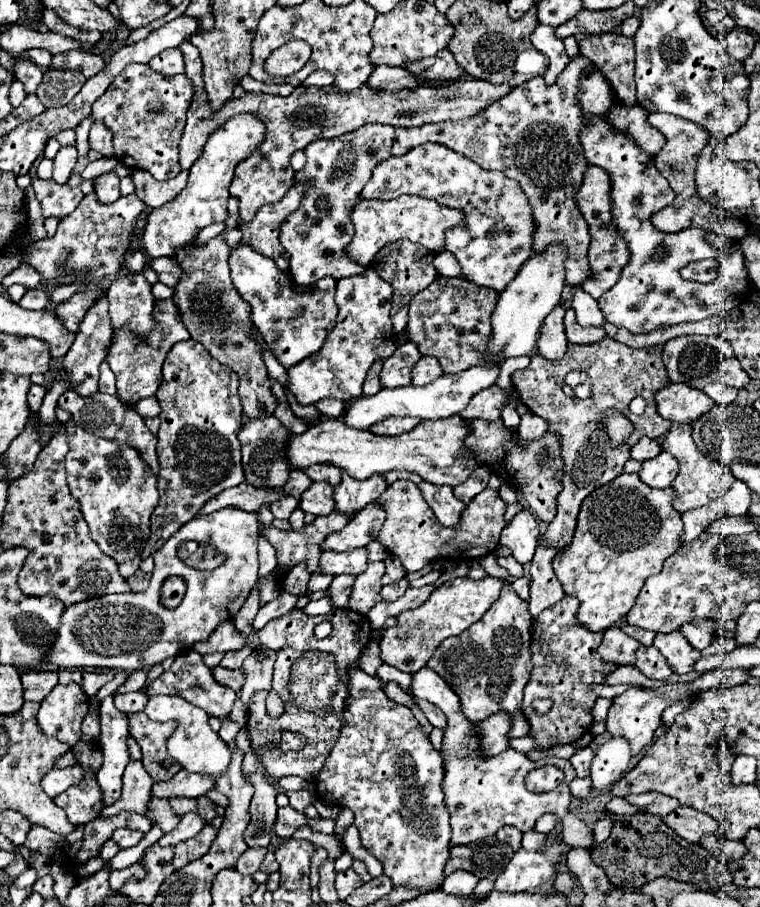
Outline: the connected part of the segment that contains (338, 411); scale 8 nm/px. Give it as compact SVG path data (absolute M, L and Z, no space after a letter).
M321 400L319 404L315 404L319 408L319 412L325 416L325 418L343 418L345 410L347 410L347 402L343 400Z

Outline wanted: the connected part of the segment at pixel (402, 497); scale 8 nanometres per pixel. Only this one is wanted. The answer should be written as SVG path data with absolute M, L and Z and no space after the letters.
M397 480L391 484L383 496L377 500L385 506L387 520L377 536L377 540L401 560L403 568L407 572L421 570L425 564L431 564L433 560L449 560L449 558L479 558L489 552L493 552L499 546L499 534L503 526L507 524L503 514L507 510L507 504L501 500L497 490L485 488L481 494L477 494L467 508L463 510L463 522L455 528L443 528L437 520L431 508L427 508L427 502L423 500L419 488L413 482Z

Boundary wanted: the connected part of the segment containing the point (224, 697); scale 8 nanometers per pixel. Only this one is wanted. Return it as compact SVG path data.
M187 650L187 652L181 652L181 656L175 658L173 666L169 670L165 670L157 680L149 682L149 686L145 688L147 696L157 696L157 694L171 694L171 696L181 696L185 698L187 702L203 708L209 716L215 716L215 718L221 718L225 720L231 712L231 706L235 702L235 692L231 692L231 688L227 686L221 686L211 670L203 664L203 658L195 652L195 650Z

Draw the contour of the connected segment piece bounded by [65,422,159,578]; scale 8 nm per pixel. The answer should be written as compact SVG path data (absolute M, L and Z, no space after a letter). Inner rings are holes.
M71 422L65 424L69 444L65 468L71 494L81 504L81 512L89 524L91 538L107 556L119 564L121 576L129 578L139 570L141 550L151 532L149 516L159 502L157 480L151 474L151 468L143 464L135 448L103 438L93 438L79 426L73 426L73 432L69 434L69 424Z

